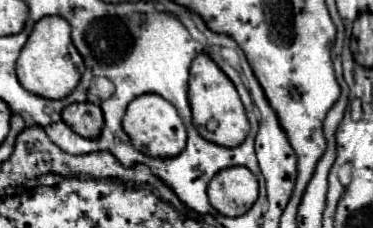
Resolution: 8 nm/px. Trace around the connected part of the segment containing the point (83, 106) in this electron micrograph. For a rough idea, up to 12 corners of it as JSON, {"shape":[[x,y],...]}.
{"shape":[[72,103],[64,123],[80,137],[96,139],[104,127],[94,103]]}

